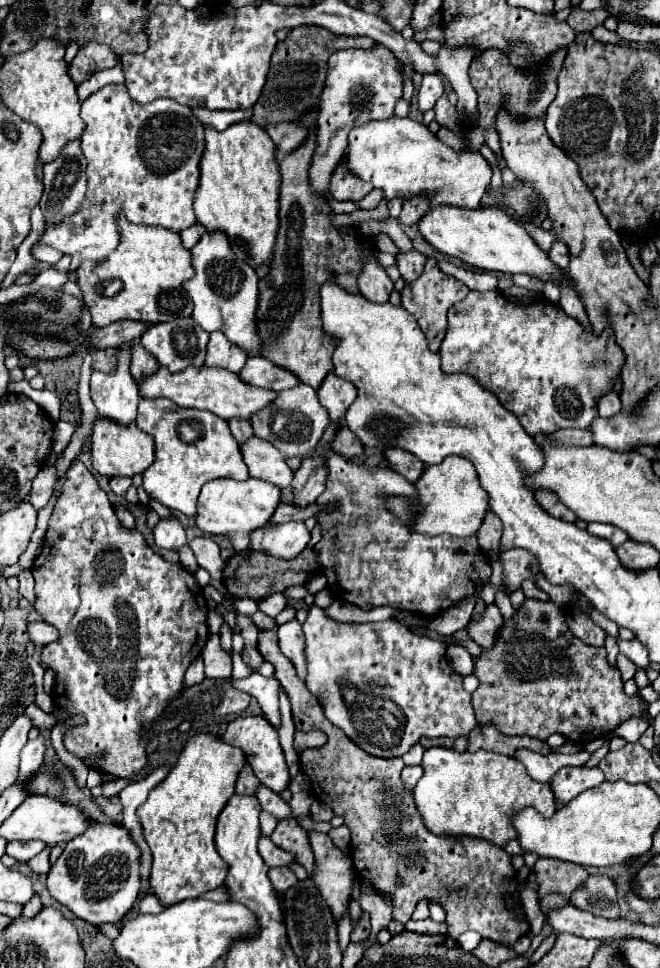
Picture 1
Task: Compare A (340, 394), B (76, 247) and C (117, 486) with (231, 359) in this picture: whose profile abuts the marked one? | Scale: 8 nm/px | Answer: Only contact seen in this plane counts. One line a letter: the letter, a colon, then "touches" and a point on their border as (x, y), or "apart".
A: apart
B: apart
C: apart

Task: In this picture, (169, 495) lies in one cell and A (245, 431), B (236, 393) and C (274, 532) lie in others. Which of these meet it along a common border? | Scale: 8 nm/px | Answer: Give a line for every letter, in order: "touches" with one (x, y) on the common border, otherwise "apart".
A: touches (234, 436)
B: touches (186, 407)
C: apart

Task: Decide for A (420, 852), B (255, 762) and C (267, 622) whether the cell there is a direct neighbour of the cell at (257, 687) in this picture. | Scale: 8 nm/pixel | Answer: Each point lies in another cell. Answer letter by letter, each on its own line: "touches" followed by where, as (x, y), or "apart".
A: touches (277, 680)
B: touches (269, 721)
C: apart

